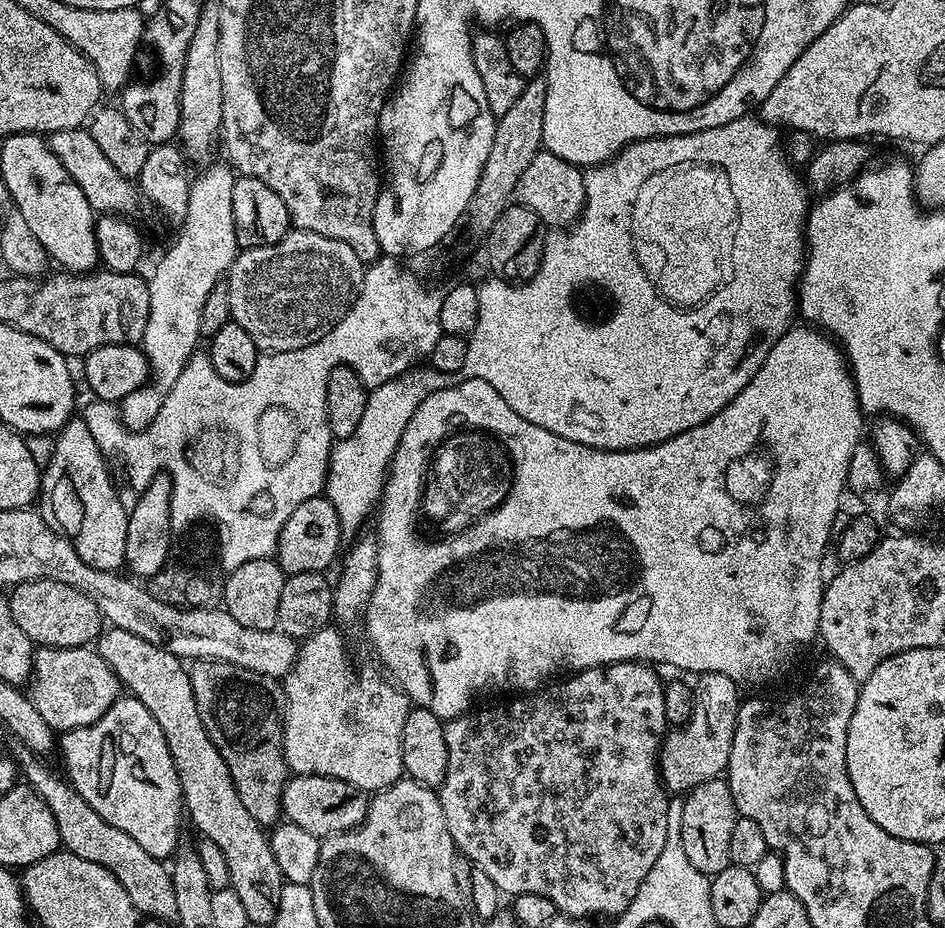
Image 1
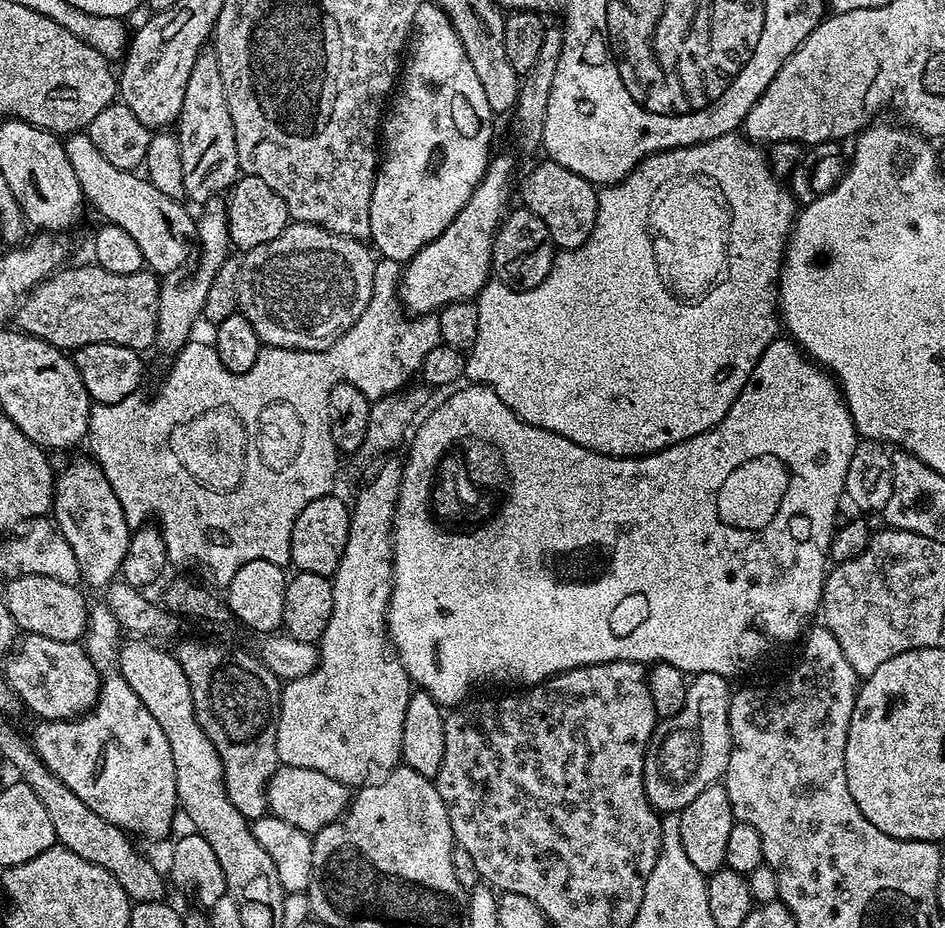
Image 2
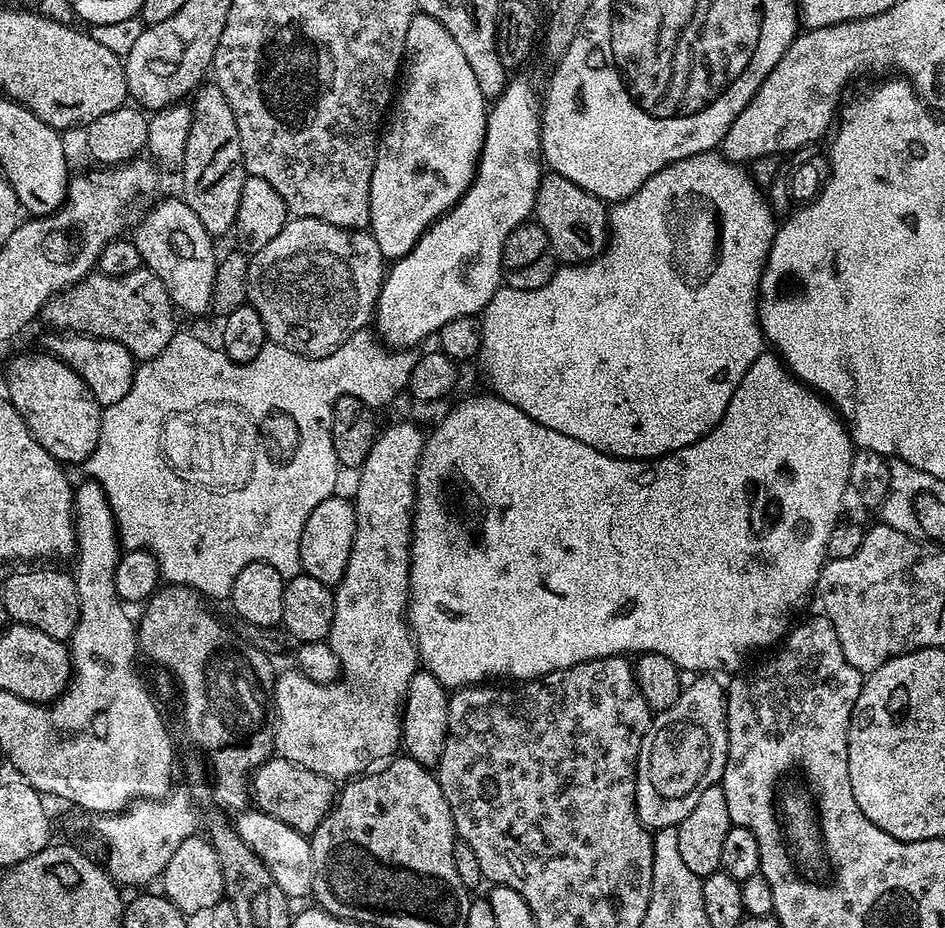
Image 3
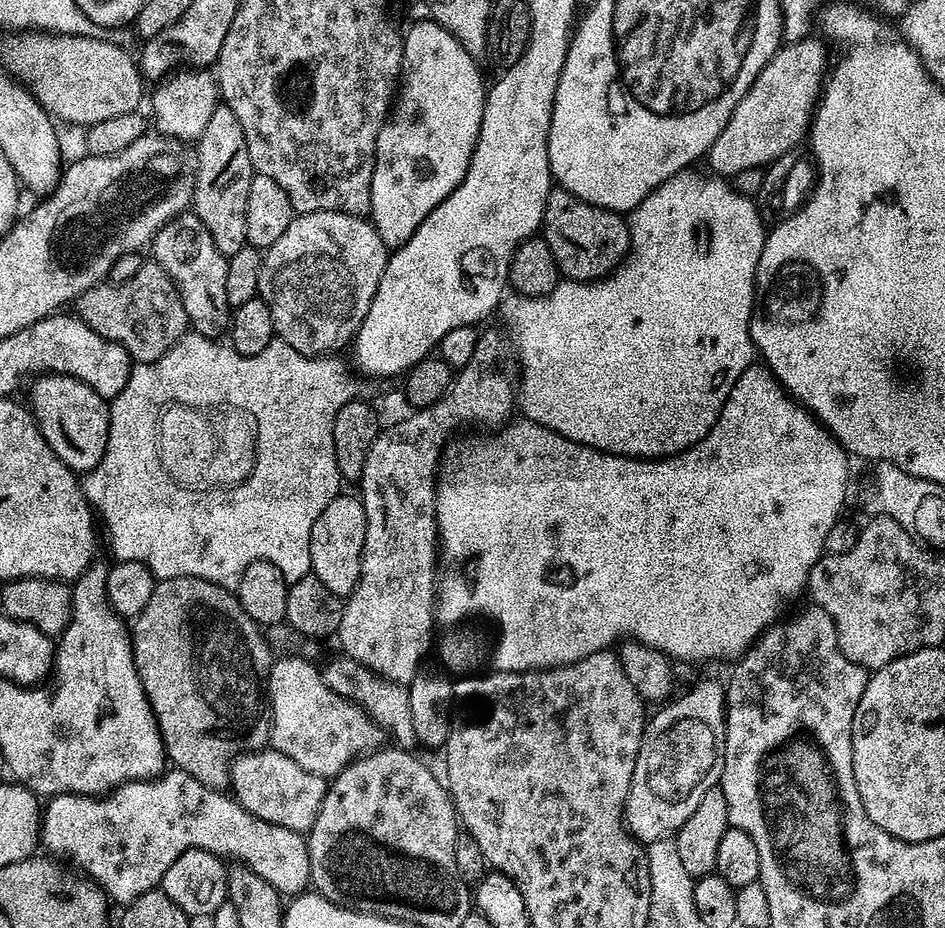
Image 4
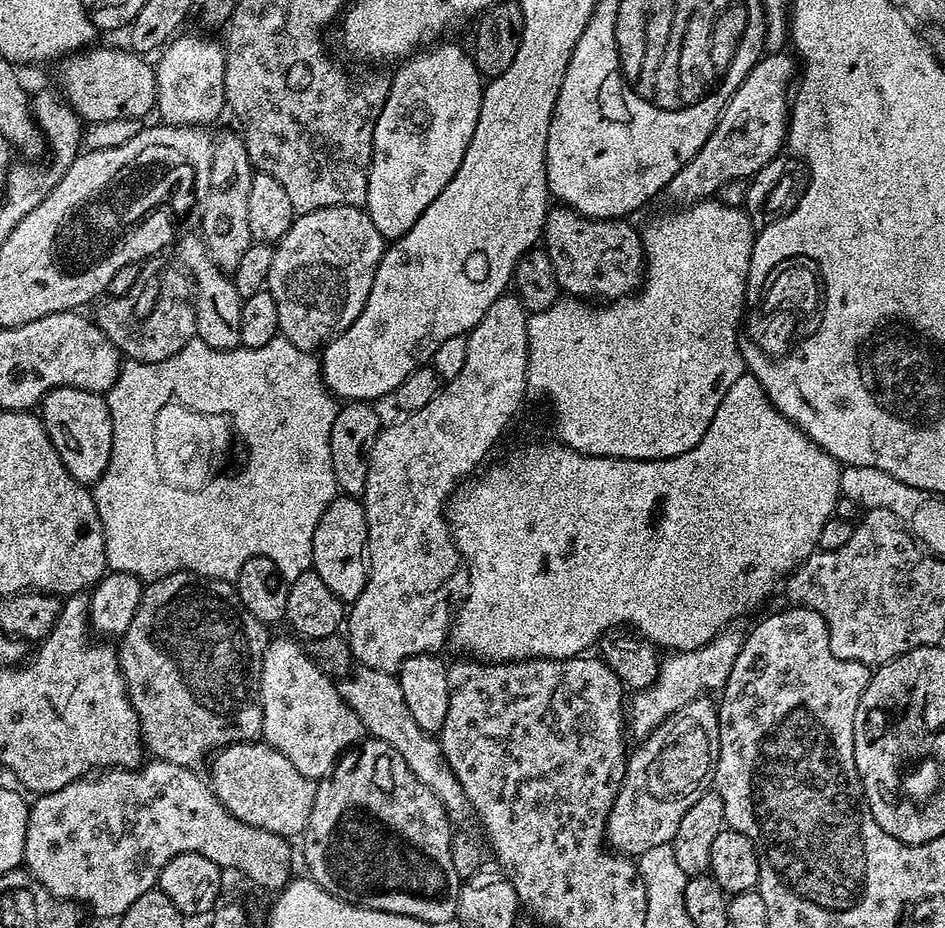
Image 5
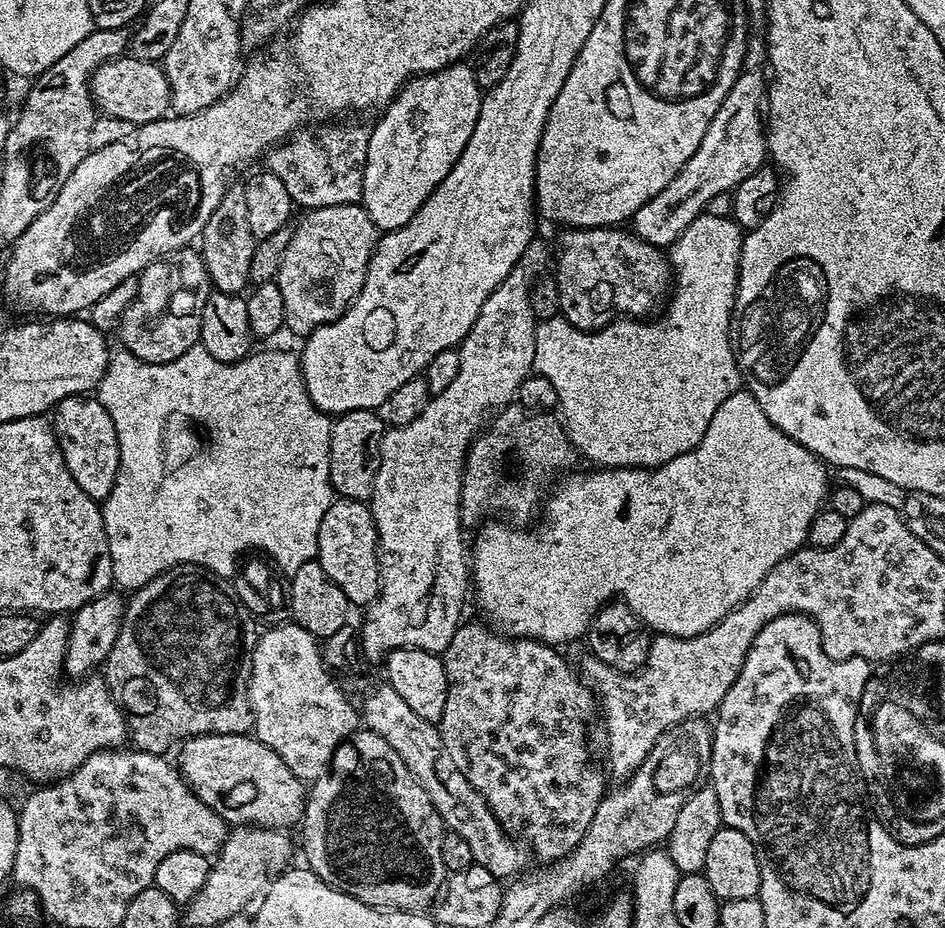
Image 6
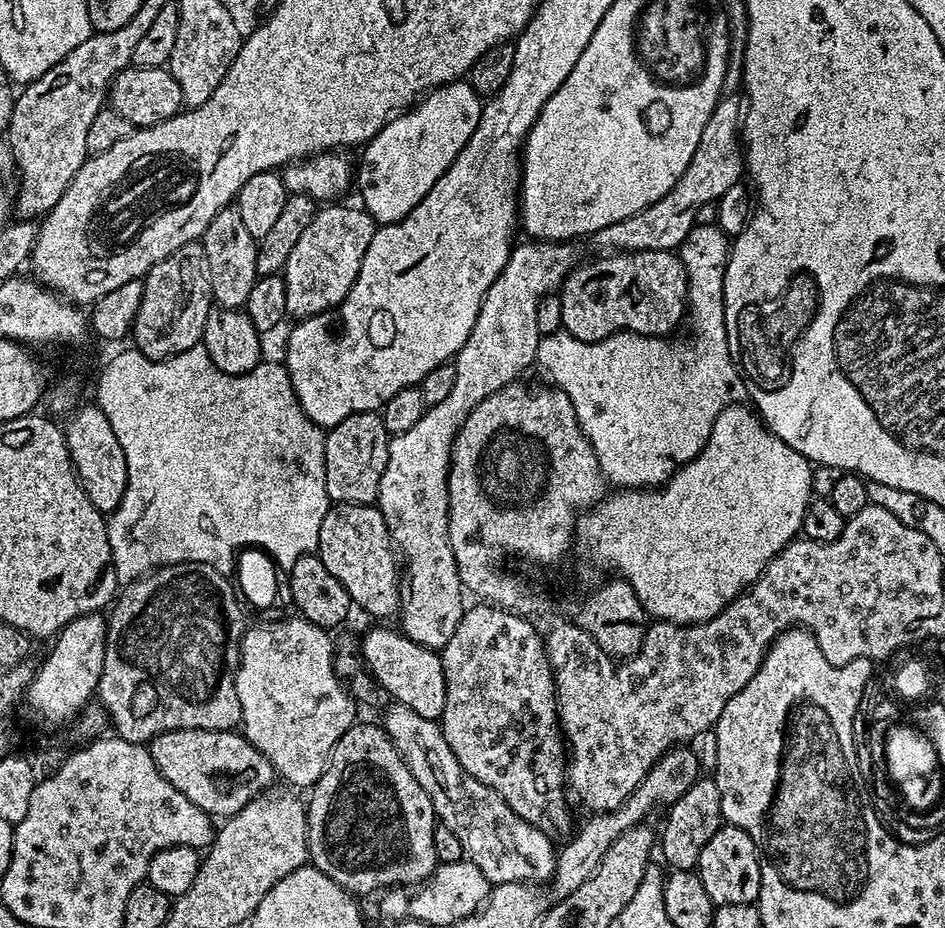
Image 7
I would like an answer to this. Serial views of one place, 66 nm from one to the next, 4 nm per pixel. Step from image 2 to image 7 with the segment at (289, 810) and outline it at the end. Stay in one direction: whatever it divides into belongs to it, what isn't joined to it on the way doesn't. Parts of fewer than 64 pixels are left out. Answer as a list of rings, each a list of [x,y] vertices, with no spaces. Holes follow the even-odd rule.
[[[175,728],[169,732],[158,734],[150,742],[150,751],[154,758],[154,766],[174,786],[174,790],[184,792],[194,806],[216,818],[233,816],[238,810],[249,804],[255,796],[269,791],[273,787],[272,780],[277,779],[270,762],[247,738],[239,731],[215,732],[205,728]]]

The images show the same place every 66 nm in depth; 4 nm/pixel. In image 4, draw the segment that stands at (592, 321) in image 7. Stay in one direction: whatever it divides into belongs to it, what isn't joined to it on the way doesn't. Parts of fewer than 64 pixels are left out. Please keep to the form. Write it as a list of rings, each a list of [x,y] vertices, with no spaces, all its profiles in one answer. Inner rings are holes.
[[[559,186],[553,187],[552,193],[546,198],[542,239],[550,246],[556,268],[566,280],[599,280],[611,274],[625,260],[630,247],[628,223],[621,213],[599,208],[590,202],[582,202]]]

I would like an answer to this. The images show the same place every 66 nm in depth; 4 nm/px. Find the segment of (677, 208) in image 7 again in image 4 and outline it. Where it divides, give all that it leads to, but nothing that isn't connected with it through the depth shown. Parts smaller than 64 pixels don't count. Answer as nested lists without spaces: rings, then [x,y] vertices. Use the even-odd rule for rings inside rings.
[[[805,38],[780,47],[770,62],[762,66],[742,102],[734,106],[730,122],[726,122],[722,134],[714,138],[714,146],[710,146],[706,157],[706,163],[717,177],[733,178],[739,171],[751,167],[764,168],[782,154],[799,149],[803,140],[805,143],[830,68],[825,41],[812,39]]]

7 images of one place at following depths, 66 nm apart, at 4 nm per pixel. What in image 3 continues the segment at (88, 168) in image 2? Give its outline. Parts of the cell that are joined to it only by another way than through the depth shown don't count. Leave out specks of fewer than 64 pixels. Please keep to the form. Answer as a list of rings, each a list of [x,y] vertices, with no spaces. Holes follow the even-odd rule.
[[[183,198],[164,200],[160,208],[154,208],[135,225],[134,242],[138,246],[141,265],[162,278],[162,286],[166,286],[173,305],[181,313],[189,312],[192,316],[207,313],[212,306],[218,259],[218,251],[212,245],[214,238]]]

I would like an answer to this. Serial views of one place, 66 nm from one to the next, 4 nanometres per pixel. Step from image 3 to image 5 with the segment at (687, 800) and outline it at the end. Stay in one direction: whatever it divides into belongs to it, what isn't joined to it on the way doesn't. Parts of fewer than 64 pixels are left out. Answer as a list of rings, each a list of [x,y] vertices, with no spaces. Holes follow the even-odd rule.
[[[702,695],[696,700],[686,702],[686,706],[682,706],[682,710],[678,710],[674,714],[666,717],[661,724],[654,729],[650,735],[643,737],[639,741],[640,749],[633,751],[628,758],[628,772],[624,776],[622,786],[618,790],[618,798],[614,798],[614,806],[608,815],[608,831],[606,840],[615,851],[633,858],[638,858],[642,854],[646,854],[646,850],[651,850],[653,846],[662,846],[663,844],[671,844],[674,834],[678,834],[678,822],[682,822],[682,818],[686,815],[686,810],[690,810],[690,806],[694,806],[694,802],[698,802],[698,798],[702,798],[702,794],[706,794],[713,787],[716,778],[716,763],[718,762],[718,750],[720,749],[720,714],[715,703],[712,704],[707,695]]]

